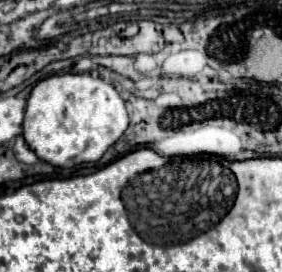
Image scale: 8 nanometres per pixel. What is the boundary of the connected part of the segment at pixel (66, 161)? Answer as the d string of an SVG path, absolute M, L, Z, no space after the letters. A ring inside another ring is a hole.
M63 73L63 75L51 75L33 87L27 99L23 137L29 149L41 161L47 161L55 167L75 167L79 163L99 161L103 153L123 135L127 125L129 125L129 115L125 109L125 101L111 83L105 83L103 79L93 77L89 73Z

